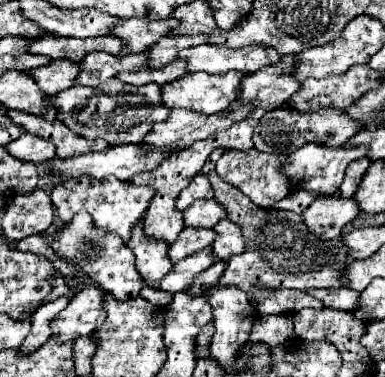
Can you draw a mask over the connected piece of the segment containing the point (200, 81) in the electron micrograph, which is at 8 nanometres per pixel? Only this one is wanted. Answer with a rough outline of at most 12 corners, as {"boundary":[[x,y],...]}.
{"boundary":[[185,74],[163,104],[215,114],[237,100],[245,74]]}

